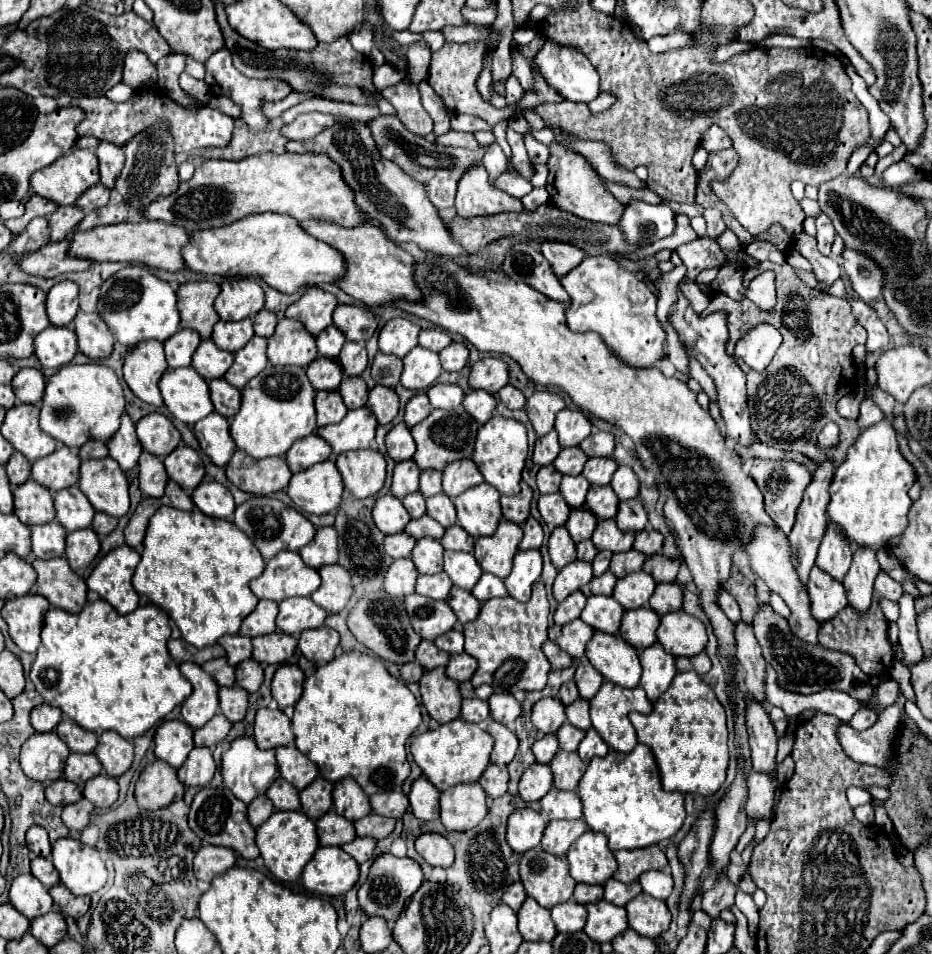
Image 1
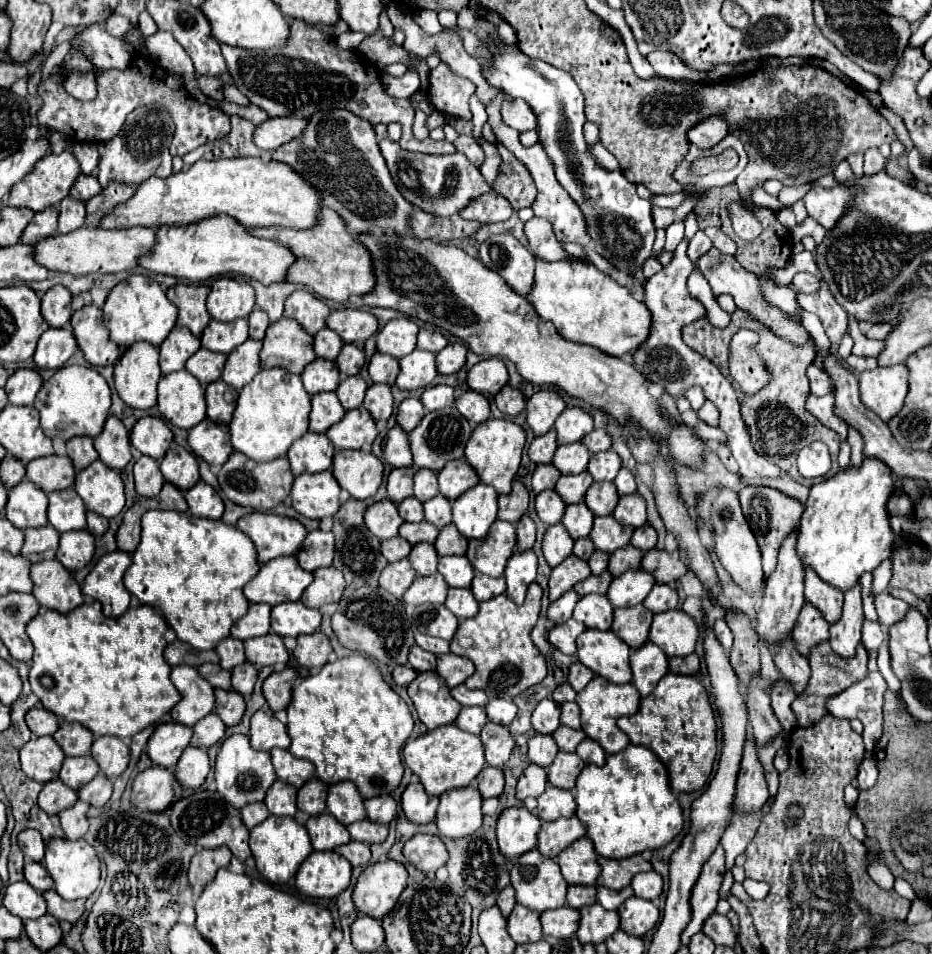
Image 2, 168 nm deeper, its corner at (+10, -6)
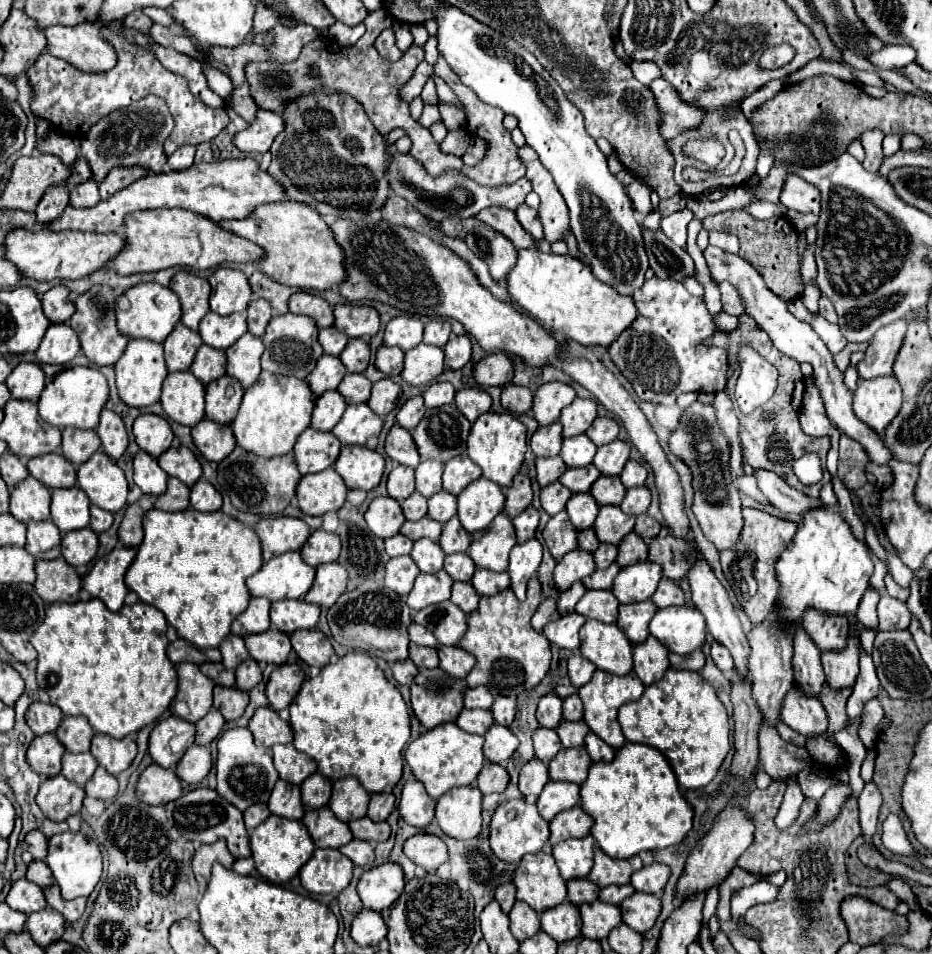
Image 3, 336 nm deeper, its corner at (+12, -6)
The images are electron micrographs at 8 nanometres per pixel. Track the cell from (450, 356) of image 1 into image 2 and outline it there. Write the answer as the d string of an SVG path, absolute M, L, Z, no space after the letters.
M448 343L438 355L436 355L438 371L448 375L448 373L458 373L464 363L466 363L466 347L462 343Z

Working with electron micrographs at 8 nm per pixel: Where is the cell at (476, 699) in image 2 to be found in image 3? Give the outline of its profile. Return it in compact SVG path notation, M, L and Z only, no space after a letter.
M476 687L476 689L466 689L464 691L464 707L466 709L474 709L474 707L480 707L480 709L490 709L492 707L492 701L494 697L490 695L490 691L486 687Z

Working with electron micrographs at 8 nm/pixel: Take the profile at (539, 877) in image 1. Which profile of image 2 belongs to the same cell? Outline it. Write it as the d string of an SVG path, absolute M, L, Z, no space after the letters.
M538 849L528 851L510 871L516 901L532 911L544 913L566 905L566 889L560 867L554 859L544 857Z

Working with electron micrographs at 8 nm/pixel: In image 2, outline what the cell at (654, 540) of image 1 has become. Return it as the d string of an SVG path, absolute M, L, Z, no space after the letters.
M644 523L642 527L636 527L630 543L642 551L650 551L656 545L656 529L648 523Z

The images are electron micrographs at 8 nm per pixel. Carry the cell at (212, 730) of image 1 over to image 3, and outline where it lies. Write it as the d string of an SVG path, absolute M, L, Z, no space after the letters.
M210 709L208 715L204 715L200 721L196 721L196 745L210 745L222 731L224 717L220 711Z

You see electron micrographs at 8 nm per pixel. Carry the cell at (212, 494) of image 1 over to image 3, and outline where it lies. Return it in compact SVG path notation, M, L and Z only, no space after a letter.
M200 479L192 487L190 503L196 511L214 513L214 511L220 511L220 507L222 507L222 495L206 479Z

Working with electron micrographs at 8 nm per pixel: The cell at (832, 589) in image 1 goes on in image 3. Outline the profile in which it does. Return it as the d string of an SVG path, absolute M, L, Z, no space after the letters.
M800 627L794 635L794 681L810 695L818 697L822 683L824 683L824 671L820 663L820 649L816 643L812 643L812 637Z

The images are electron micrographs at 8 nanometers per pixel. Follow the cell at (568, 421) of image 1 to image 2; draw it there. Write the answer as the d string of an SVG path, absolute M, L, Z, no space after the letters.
M572 405L562 411L562 415L554 423L554 429L558 431L558 445L576 443L594 429L594 419L584 407Z

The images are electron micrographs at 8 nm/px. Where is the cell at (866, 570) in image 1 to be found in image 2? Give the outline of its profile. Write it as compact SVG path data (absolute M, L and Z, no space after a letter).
M856 585L852 591L846 591L842 609L842 619L830 627L830 647L838 657L852 659L856 655L854 647L860 645L864 623L860 585Z

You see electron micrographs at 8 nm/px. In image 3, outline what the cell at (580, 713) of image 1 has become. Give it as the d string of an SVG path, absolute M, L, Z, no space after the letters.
M570 695L568 699L564 699L564 713L562 717L566 721L580 721L582 719L582 701L578 695Z

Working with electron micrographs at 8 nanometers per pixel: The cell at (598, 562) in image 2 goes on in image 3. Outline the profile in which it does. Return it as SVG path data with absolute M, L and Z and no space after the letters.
M600 543L600 547L594 551L594 563L598 569L606 569L614 563L618 555L618 547L612 547L610 543Z

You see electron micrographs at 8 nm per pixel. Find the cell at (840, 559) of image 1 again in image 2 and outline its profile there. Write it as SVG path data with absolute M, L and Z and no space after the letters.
M812 569L806 571L804 585L806 585L806 589L804 589L806 603L810 603L818 611L822 611L822 617L830 625L834 625L842 617L842 603L844 603L842 591L830 587L822 579L818 579L818 575L814 575Z

